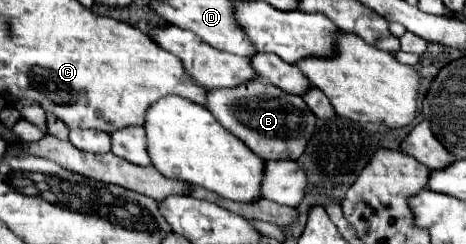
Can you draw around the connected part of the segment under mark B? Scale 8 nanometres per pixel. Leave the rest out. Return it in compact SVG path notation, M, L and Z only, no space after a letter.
M251 81L241 87L231 89L213 89L207 93L207 109L213 117L235 137L245 141L265 161L281 161L291 159L297 161L303 151L305 143L313 137L317 117L299 95L289 95L279 87L273 87L263 81Z

